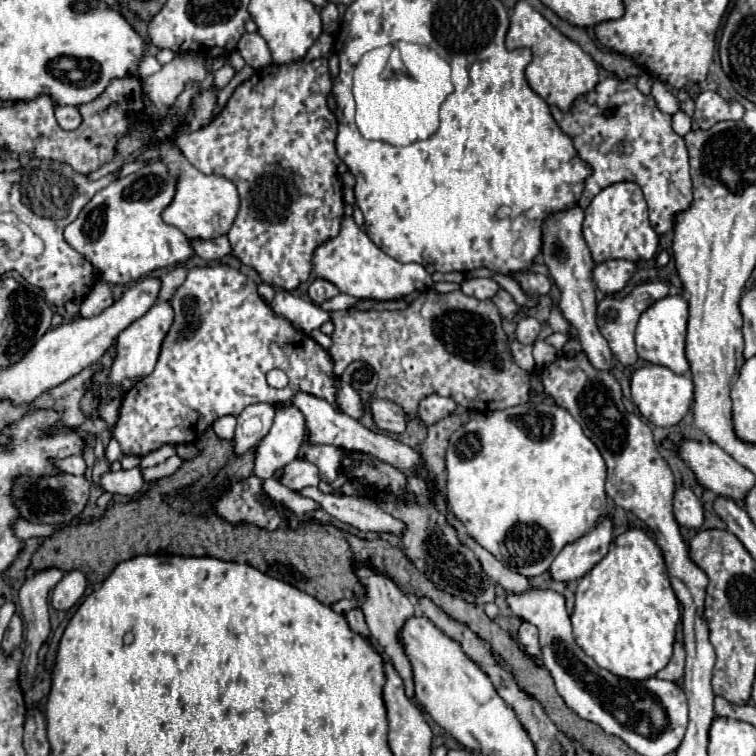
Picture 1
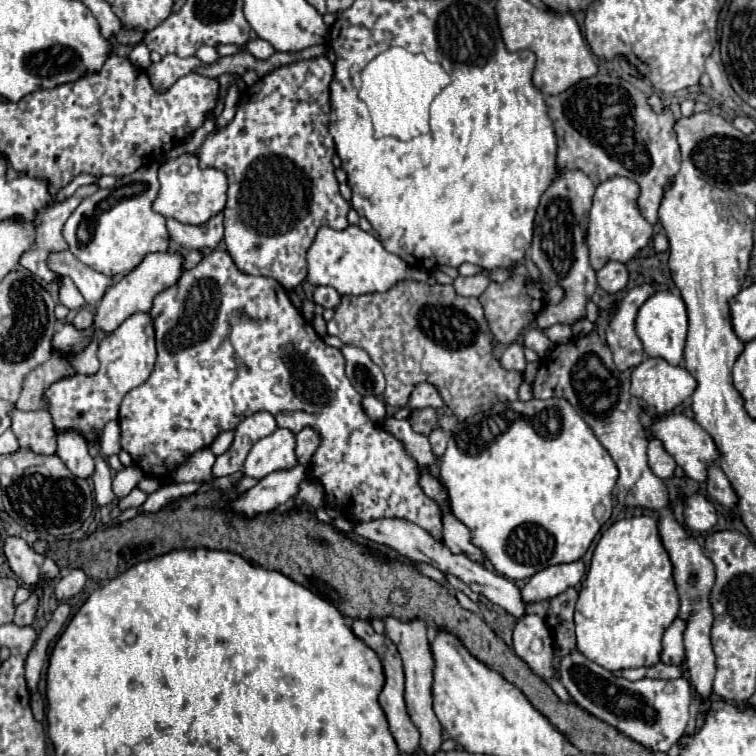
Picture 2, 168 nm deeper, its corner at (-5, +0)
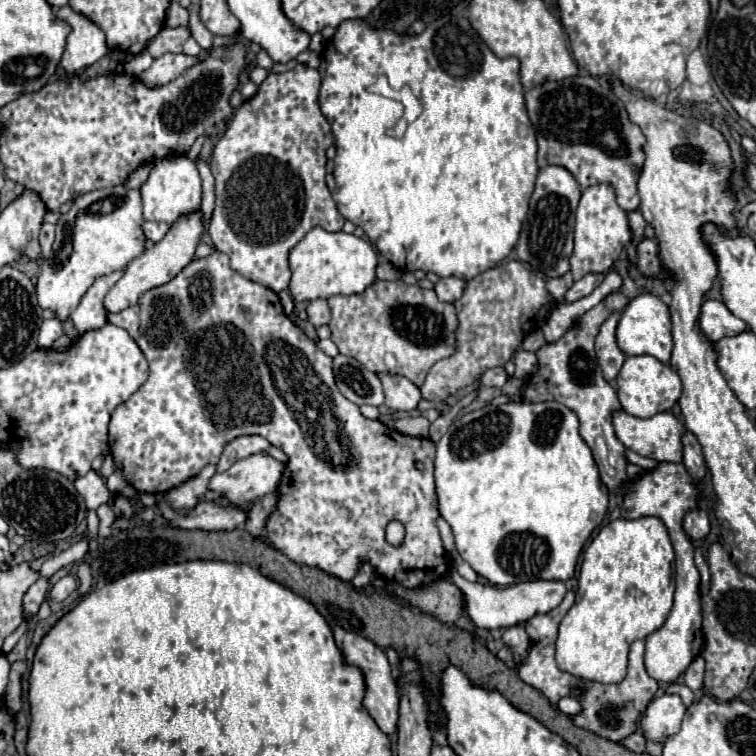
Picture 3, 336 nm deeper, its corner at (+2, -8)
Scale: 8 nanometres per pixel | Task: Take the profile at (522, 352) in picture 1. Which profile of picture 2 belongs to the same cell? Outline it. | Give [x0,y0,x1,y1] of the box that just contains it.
[501,342,527,370]

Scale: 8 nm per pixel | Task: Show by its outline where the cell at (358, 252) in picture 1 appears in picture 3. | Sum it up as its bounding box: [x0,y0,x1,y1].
[288,226,376,302]

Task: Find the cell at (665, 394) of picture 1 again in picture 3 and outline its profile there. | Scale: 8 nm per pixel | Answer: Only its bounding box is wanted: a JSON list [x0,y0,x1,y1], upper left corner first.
[616,356,682,418]

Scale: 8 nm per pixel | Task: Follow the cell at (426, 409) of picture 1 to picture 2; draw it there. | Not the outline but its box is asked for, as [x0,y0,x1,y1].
[409,384,445,408]

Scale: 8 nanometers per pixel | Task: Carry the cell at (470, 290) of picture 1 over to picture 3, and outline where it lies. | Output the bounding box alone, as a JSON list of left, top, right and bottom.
[434,278,464,302]

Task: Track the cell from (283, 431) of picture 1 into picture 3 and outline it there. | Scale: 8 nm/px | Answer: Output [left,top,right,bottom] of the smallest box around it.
[208,452,284,508]

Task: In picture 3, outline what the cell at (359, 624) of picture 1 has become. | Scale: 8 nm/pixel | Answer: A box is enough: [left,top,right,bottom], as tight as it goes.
[332,626,398,734]

